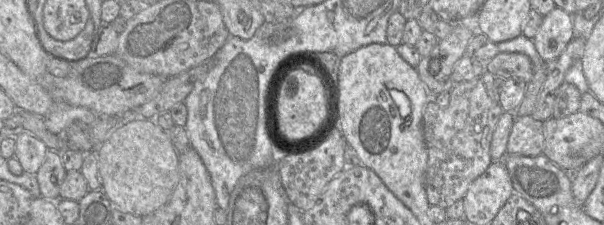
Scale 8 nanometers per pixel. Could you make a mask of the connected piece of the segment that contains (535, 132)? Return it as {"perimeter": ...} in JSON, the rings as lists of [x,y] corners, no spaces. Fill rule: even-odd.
{"perimeter":[[[531,115],[516,116],[507,144],[507,154],[538,156],[543,154],[544,122]]]}

